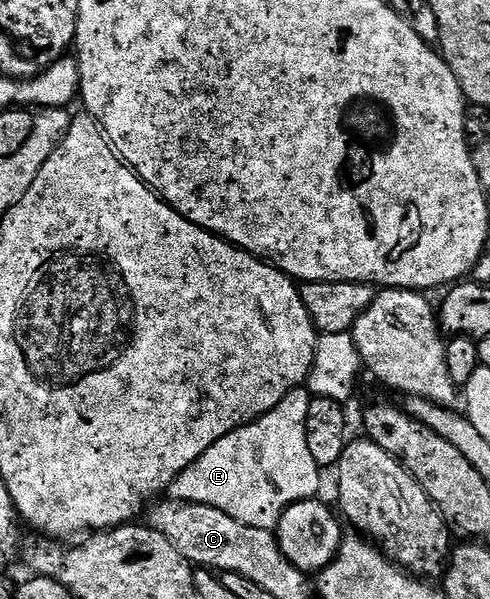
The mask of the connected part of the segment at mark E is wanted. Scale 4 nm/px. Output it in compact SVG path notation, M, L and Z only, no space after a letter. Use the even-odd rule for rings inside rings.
M305 388L292 390L262 418L240 426L235 432L223 436L223 440L215 440L215 444L211 444L211 448L207 448L207 452L203 452L203 456L195 460L195 464L187 467L172 482L167 491L168 497L181 503L214 506L251 528L276 531L277 522L286 508L294 506L296 502L316 499L317 489L321 486L323 470L315 462L311 448L308 447L308 430L305 427L310 401L311 394L308 394Z

